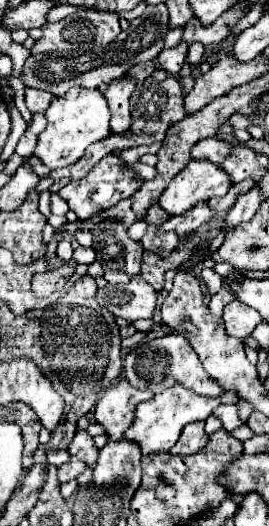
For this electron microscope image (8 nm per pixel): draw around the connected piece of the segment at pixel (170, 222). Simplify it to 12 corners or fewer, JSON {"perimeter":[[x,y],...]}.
{"perimeter":[[208,202],[168,218],[160,230],[194,232],[214,216]]}

